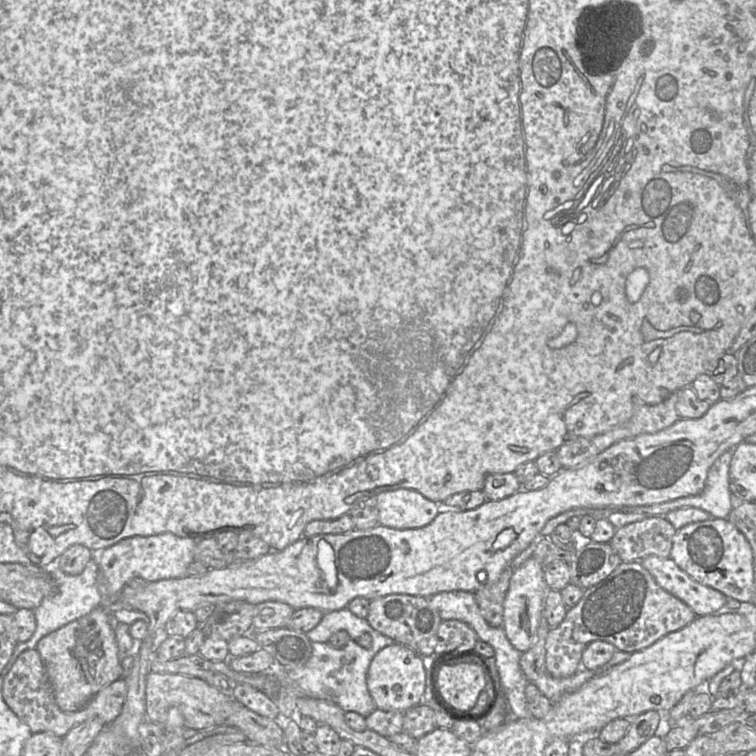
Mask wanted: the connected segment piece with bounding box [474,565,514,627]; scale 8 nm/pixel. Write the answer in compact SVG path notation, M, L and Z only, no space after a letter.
M509 565L503 571L498 581L474 593L482 616L492 627L502 627L503 603L513 572Z

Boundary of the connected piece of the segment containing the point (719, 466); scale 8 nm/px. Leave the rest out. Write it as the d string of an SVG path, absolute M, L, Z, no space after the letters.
M728 450L713 463L709 469L705 487L700 494L678 498L668 502L673 502L673 507L677 505L694 505L701 507L713 518L727 519L732 510L732 493L729 488L729 469L732 456L733 450Z

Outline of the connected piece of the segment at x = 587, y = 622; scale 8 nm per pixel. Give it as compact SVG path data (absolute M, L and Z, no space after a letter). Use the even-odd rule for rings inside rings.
M640 561L622 562L605 580L586 589L581 600L568 608L561 624L550 629L545 643L546 673L554 678L574 675L581 668L584 649L593 641L604 641L619 651L633 653L680 630L696 617L687 604L660 587Z

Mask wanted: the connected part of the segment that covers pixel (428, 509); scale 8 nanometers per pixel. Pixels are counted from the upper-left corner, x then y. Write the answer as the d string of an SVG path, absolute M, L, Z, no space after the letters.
M413 489L384 491L376 496L378 524L394 529L415 529L430 524L441 506Z

